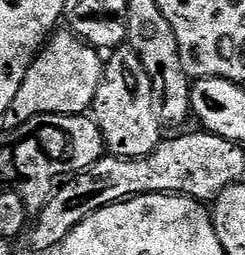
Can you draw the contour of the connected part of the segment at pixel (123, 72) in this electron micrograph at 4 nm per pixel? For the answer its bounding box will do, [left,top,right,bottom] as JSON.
[90,43,162,157]

